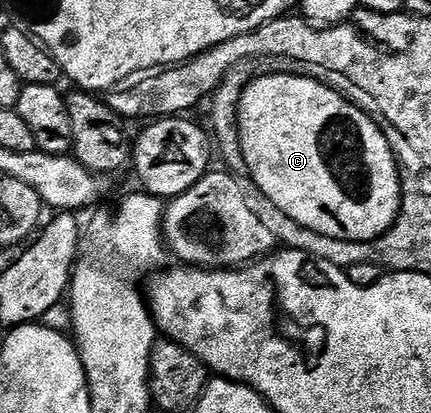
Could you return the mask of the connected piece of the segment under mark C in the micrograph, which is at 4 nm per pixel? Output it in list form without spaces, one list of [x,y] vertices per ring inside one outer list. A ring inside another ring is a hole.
[[[283,70],[260,74],[244,87],[236,111],[236,125],[248,176],[256,183],[255,191],[270,198],[282,214],[290,214],[303,228],[364,244],[386,234],[399,218],[400,170],[384,136],[385,129],[376,125],[358,105],[340,95],[344,94],[303,74],[291,76]]]

